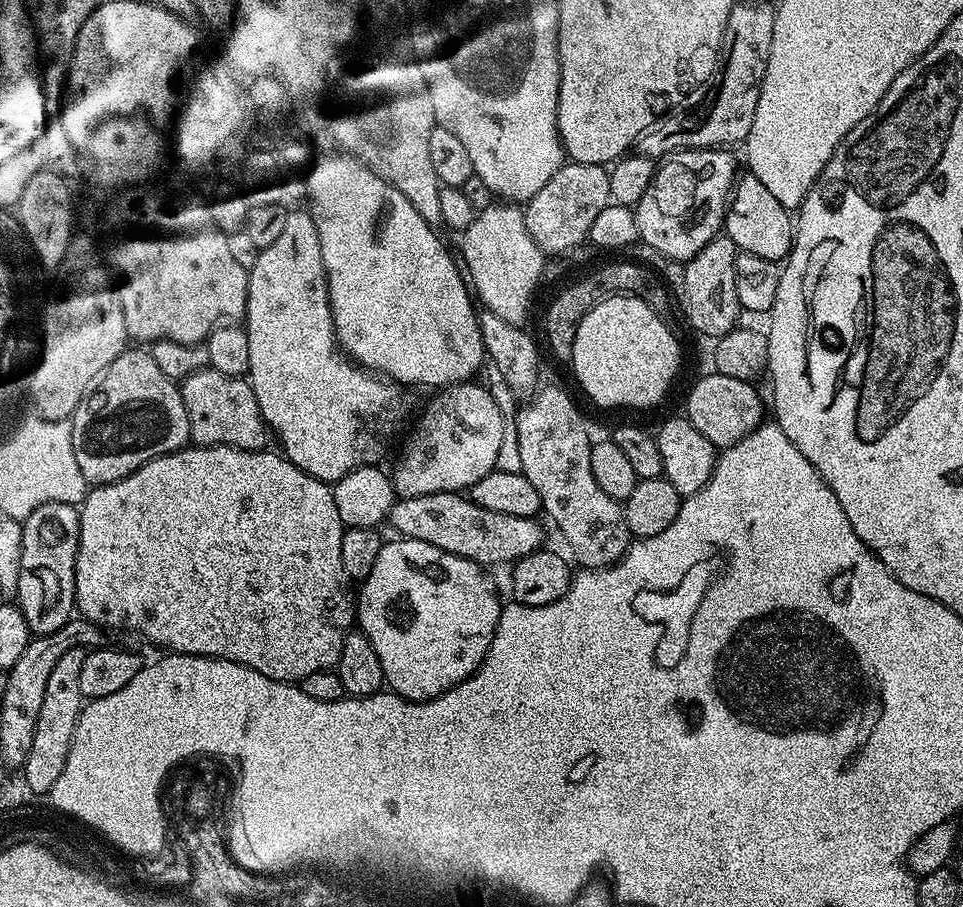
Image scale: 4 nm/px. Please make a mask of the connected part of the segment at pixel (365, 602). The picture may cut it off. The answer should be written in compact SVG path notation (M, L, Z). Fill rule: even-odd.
M395 538L381 543L374 570L358 588L358 628L374 646L391 691L405 700L423 702L448 692L475 674L486 658L498 626L502 599L485 569L473 560L438 550L430 542Z

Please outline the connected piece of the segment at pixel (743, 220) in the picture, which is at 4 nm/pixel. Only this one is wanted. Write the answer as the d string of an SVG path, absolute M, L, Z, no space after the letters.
M745 174L741 175L734 185L734 195L728 206L728 214L724 218L723 231L740 252L758 254L758 258L784 262L792 252L794 243L794 216L789 209L782 206L782 202L778 202L778 198L774 198L774 194L770 194L770 190L766 190L766 186L762 186L762 182L758 182L756 176Z

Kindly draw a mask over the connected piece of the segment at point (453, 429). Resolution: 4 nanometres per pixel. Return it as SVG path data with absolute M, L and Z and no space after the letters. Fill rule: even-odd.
M477 382L450 384L437 391L436 396L424 408L400 461L396 464L396 472L391 473L396 485L397 497L425 496L439 492L463 493L470 490L482 478L486 478L496 468L498 450L502 450L502 434L504 433L505 413L500 413L500 404Z

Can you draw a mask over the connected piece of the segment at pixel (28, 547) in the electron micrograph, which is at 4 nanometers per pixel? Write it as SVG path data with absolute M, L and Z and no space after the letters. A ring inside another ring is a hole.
M49 502L23 521L22 570L15 599L28 623L29 633L50 635L73 619L76 608L76 555L80 541L77 505Z

